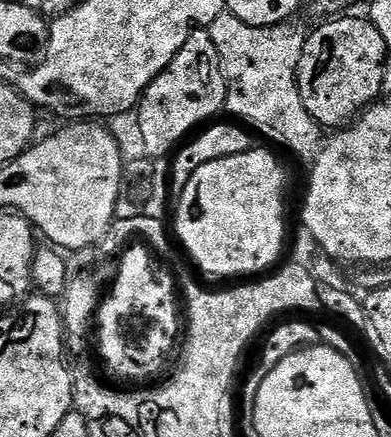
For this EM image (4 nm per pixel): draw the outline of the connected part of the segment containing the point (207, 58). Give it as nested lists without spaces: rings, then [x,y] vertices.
[[[196,30],[185,46],[181,46],[177,58],[169,62],[167,69],[144,90],[143,97],[139,99],[137,117],[139,136],[147,151],[144,153],[151,158],[166,157],[167,151],[170,153],[176,146],[182,145],[196,129],[215,118],[210,116],[217,115],[219,111],[222,113],[226,102],[227,80],[223,77],[217,46],[213,46],[210,31]]]

